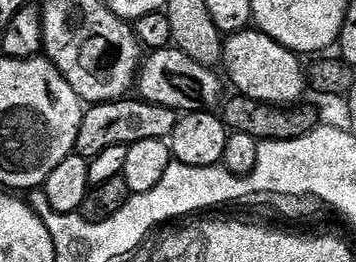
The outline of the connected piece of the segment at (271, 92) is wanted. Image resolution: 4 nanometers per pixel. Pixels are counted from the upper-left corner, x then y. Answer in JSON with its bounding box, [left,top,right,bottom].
[223,30,307,106]

